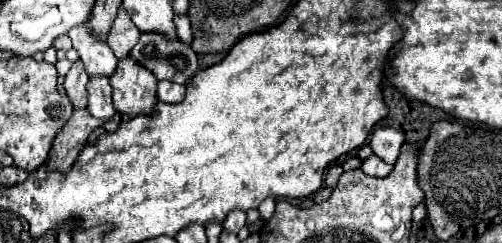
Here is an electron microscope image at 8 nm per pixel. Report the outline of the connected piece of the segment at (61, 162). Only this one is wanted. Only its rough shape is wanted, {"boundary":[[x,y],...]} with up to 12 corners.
{"boundary":[[74,111],[54,137],[46,169],[68,173],[104,121]]}

